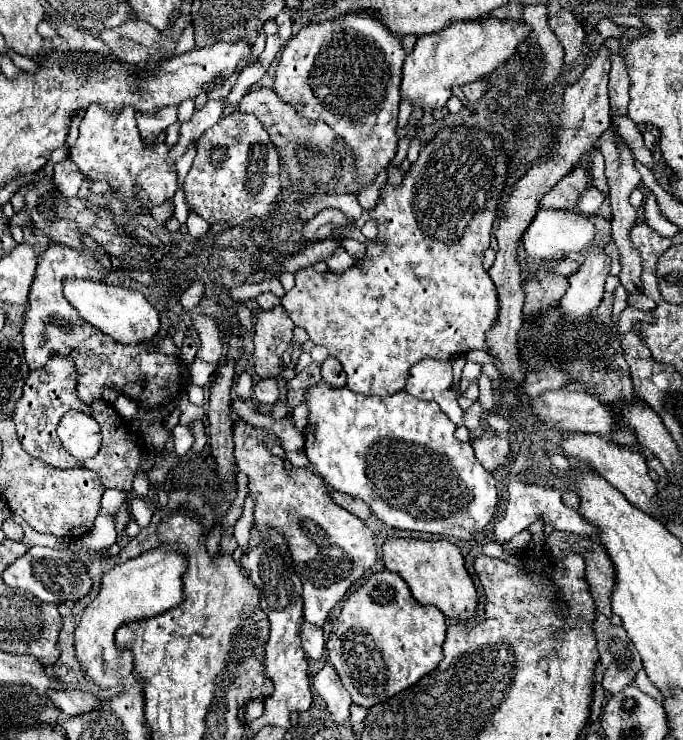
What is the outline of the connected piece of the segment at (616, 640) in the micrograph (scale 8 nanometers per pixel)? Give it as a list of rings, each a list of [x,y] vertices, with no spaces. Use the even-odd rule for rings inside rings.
[[[601,612],[595,614],[593,634],[597,638],[599,658],[607,668],[603,676],[603,688],[615,694],[629,686],[635,674],[641,670],[639,652],[635,652],[627,632],[621,626],[613,626]]]

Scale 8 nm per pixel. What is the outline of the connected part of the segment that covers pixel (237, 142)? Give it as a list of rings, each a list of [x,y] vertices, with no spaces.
[[[239,110],[221,116],[219,122],[211,126],[207,132],[203,132],[203,136],[199,138],[197,156],[183,182],[183,190],[193,210],[209,224],[227,222],[231,226],[239,226],[249,220],[267,220],[269,214],[277,208],[281,184],[279,184],[279,156],[263,124],[253,114],[243,114]]]

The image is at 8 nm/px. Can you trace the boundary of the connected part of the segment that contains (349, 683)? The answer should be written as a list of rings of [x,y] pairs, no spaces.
[[[389,570],[377,572],[365,580],[343,604],[337,622],[333,624],[327,640],[327,658],[335,666],[343,686],[349,690],[355,704],[363,708],[371,708],[391,696],[407,690],[407,686],[421,680],[425,674],[435,670],[443,660],[441,646],[445,642],[447,624],[443,612],[435,606],[421,606],[411,596],[409,586],[401,580],[399,574]]]

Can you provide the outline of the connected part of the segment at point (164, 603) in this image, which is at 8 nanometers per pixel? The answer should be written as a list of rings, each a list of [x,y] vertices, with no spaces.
[[[159,546],[147,550],[133,560],[111,568],[103,580],[97,598],[85,608],[83,618],[75,630],[75,652],[85,674],[99,686],[117,686],[131,680],[131,652],[115,646],[115,630],[129,622],[139,622],[163,614],[183,602],[183,572],[187,558],[183,552]]]

